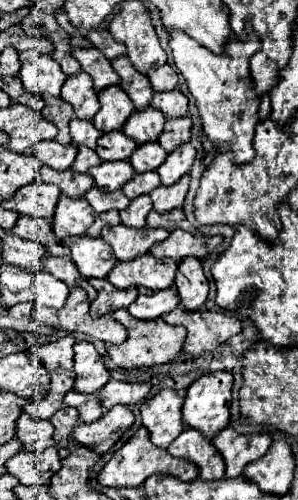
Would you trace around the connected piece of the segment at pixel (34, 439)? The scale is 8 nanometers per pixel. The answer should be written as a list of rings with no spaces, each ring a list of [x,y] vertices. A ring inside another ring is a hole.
[[[22,413],[16,425],[16,437],[22,441],[22,451],[42,451],[54,445],[54,427],[48,419],[36,419]]]

